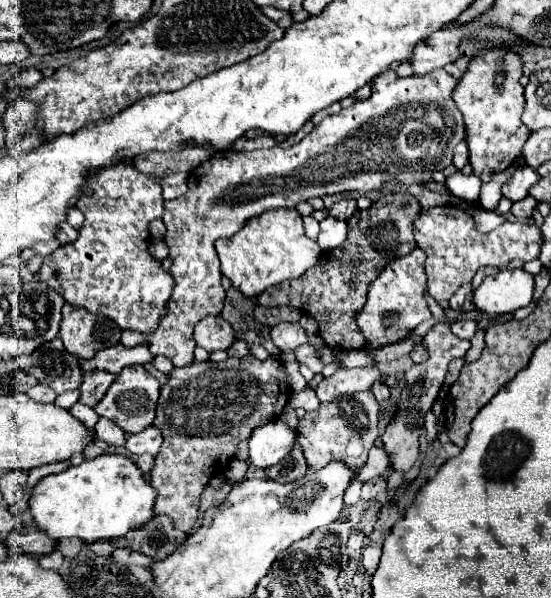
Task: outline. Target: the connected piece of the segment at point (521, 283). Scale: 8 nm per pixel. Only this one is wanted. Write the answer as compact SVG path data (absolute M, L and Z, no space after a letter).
M506 268L498 274L486 276L484 282L474 292L474 308L488 314L508 314L512 310L524 308L534 296L534 276L524 268Z

